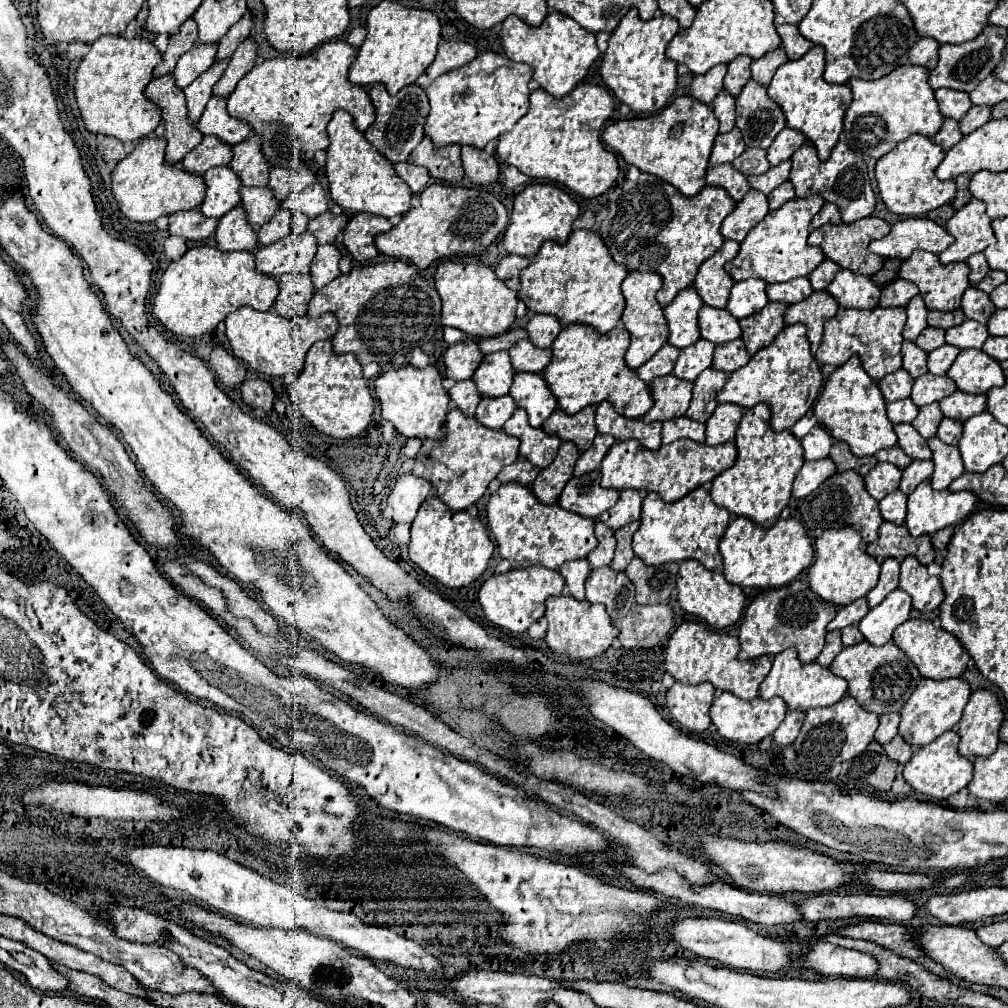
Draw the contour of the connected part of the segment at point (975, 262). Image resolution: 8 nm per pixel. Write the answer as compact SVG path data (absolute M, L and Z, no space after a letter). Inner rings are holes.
M984 252L974 254L974 256L968 260L968 266L970 266L970 284L972 284L972 286L976 286L976 284L988 274L988 270L990 270Z

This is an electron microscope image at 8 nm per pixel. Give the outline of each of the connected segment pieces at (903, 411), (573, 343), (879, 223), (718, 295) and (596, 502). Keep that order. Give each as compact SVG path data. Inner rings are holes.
M910 398L888 404L888 418L890 418L894 424L912 422L916 416L918 416L918 406L916 406Z
M586 324L566 326L558 334L558 338L554 340L554 344L552 344L552 362L546 366L546 370L542 374L544 380L548 382L552 394L558 398L558 406L568 414L576 414L588 404L600 404L602 400L610 400L620 414L624 414L628 418L634 418L634 416L642 418L652 408L654 400L652 400L650 386L644 384L644 380L640 380L636 370L626 366L624 354L628 350L628 344L630 344L630 334L624 326L616 326L612 332L606 332L606 334L600 334L594 328L588 328Z
M868 216L868 218L862 218L862 220L852 222L852 224L836 224L836 226L834 224L826 224L826 226L812 230L810 236L808 236L808 244L820 246L824 250L824 256L834 260L842 268L848 268L848 270L864 274L864 276L872 276L872 274L876 274L882 268L884 258L868 252L868 244L870 244L870 240L882 238L888 232L890 232L890 224L886 220L876 218L876 216Z
M724 240L722 248L700 266L698 276L694 280L694 288L704 300L704 304L714 308L726 308L728 292L732 290L734 280L724 270L724 264L734 260L738 250L740 250L740 244L736 240Z
M596 470L584 476L572 476L562 490L558 504L580 516L598 518L604 510L618 502L618 494L620 492L614 488L600 486L600 470Z

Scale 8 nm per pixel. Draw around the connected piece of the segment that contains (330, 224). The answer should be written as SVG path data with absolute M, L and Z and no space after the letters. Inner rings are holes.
M330 210L310 220L310 232L318 238L318 244L332 244L336 236L346 228L348 218L344 214L332 214Z

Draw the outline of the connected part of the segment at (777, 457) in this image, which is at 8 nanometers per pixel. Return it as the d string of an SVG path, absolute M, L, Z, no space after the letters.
M766 404L746 410L736 434L736 448L736 464L712 480L710 496L728 512L748 516L762 528L770 528L790 502L792 482L804 464L804 448L800 448L800 440L790 430L776 432L770 426L770 408Z

